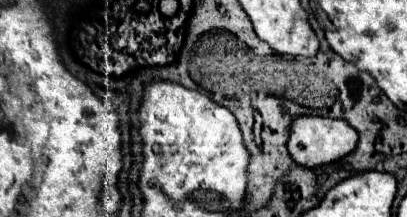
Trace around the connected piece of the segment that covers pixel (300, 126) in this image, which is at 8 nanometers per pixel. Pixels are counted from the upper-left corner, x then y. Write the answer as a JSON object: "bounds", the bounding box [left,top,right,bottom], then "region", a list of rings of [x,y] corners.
{"bounds":[288,116,358,168],"region":[[[300,116],[292,122],[288,152],[296,164],[304,168],[316,168],[348,156],[356,148],[356,142],[358,142],[358,134],[346,120],[332,120],[322,116]]]}

